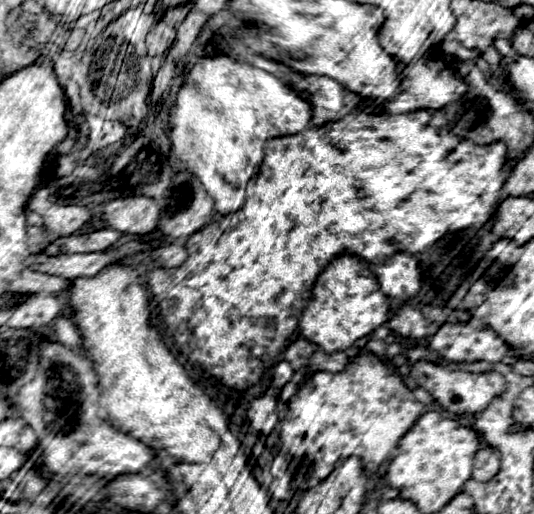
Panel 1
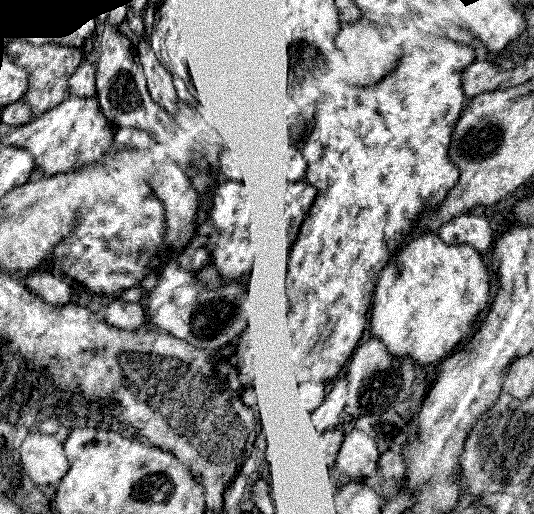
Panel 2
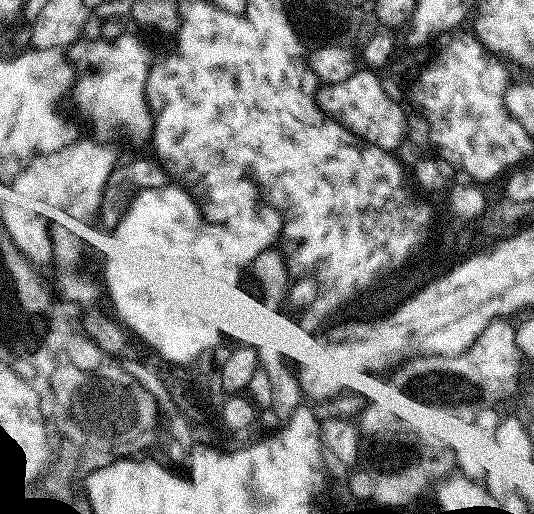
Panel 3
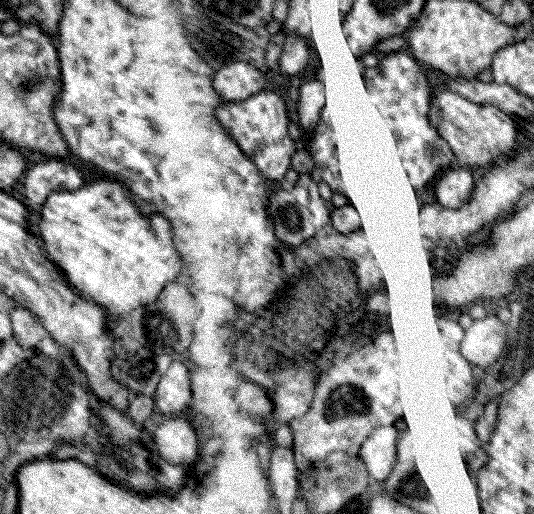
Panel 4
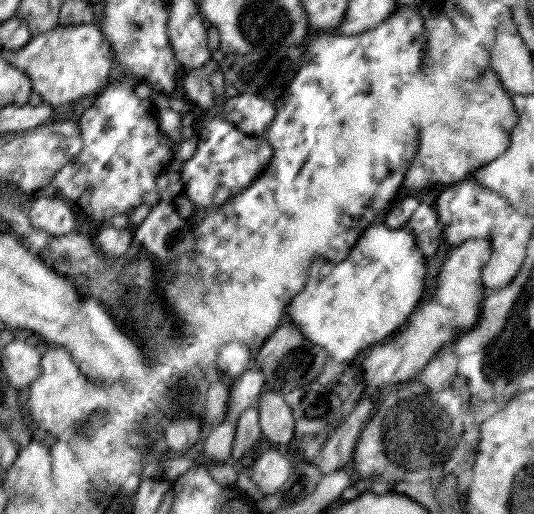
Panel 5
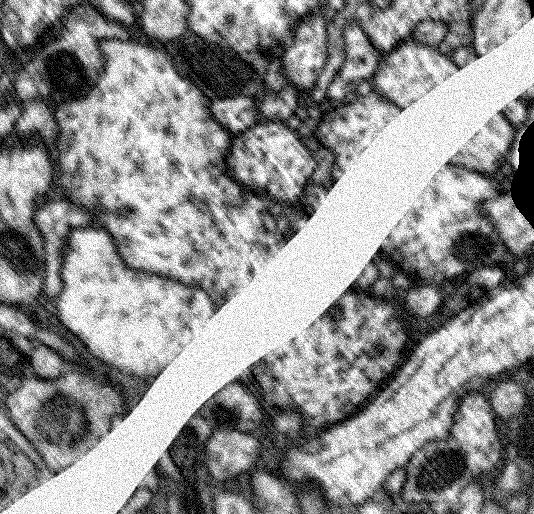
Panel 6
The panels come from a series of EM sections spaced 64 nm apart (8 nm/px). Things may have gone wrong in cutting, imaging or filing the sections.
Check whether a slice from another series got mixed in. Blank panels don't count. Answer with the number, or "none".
none

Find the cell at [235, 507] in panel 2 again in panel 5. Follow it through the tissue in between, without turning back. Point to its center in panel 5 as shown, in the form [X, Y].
[180, 435]

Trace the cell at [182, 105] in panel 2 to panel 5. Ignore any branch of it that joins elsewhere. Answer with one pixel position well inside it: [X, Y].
[197, 89]

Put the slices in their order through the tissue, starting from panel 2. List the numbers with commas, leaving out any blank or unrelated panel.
2, 4, 5, 3, 1, 6

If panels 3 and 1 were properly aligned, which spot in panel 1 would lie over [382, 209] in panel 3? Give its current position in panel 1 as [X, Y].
[238, 310]

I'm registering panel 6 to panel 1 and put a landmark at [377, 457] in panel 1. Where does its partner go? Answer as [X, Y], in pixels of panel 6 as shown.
[470, 180]

